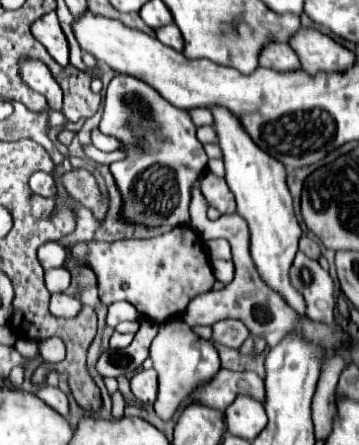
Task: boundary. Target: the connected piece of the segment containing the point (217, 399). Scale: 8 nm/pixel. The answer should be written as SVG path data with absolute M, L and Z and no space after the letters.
M220 369L208 383L200 383L190 393L190 399L224 411L238 393L252 395L264 401L264 381L256 373L250 373L250 371L236 373L230 369Z

